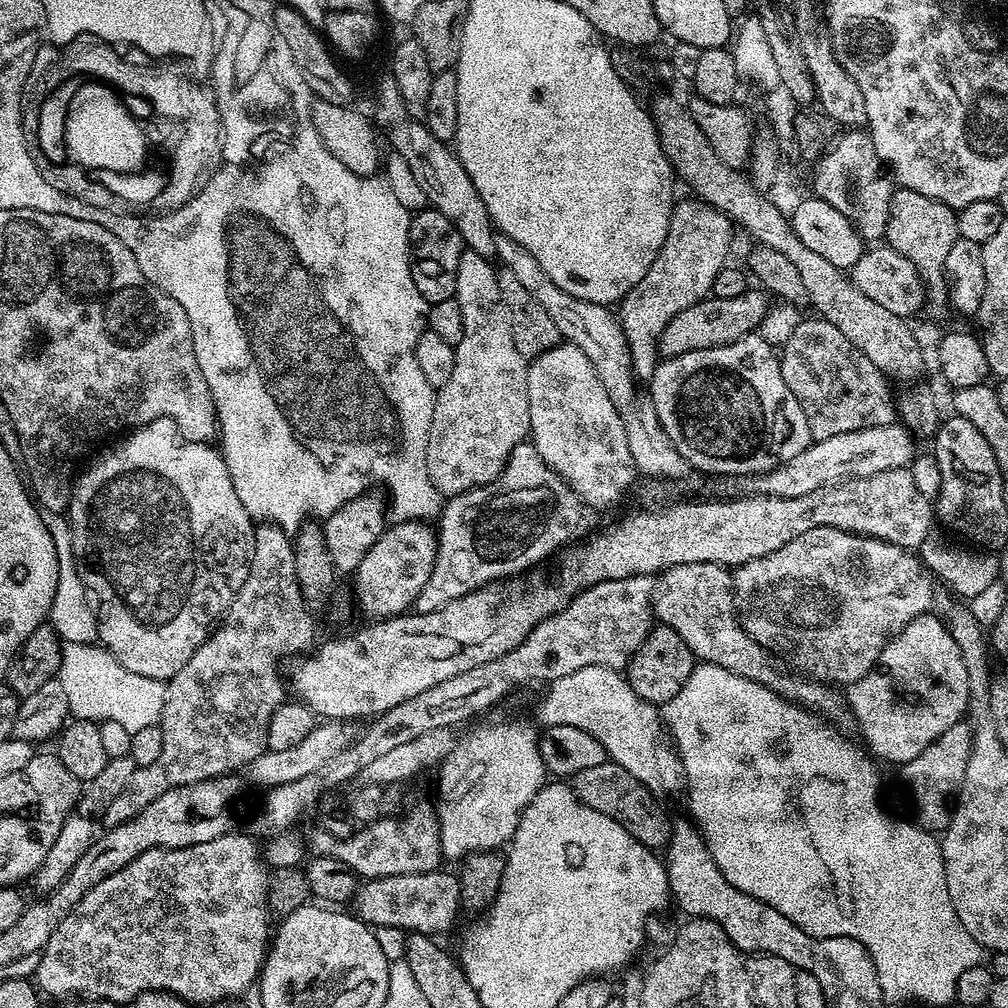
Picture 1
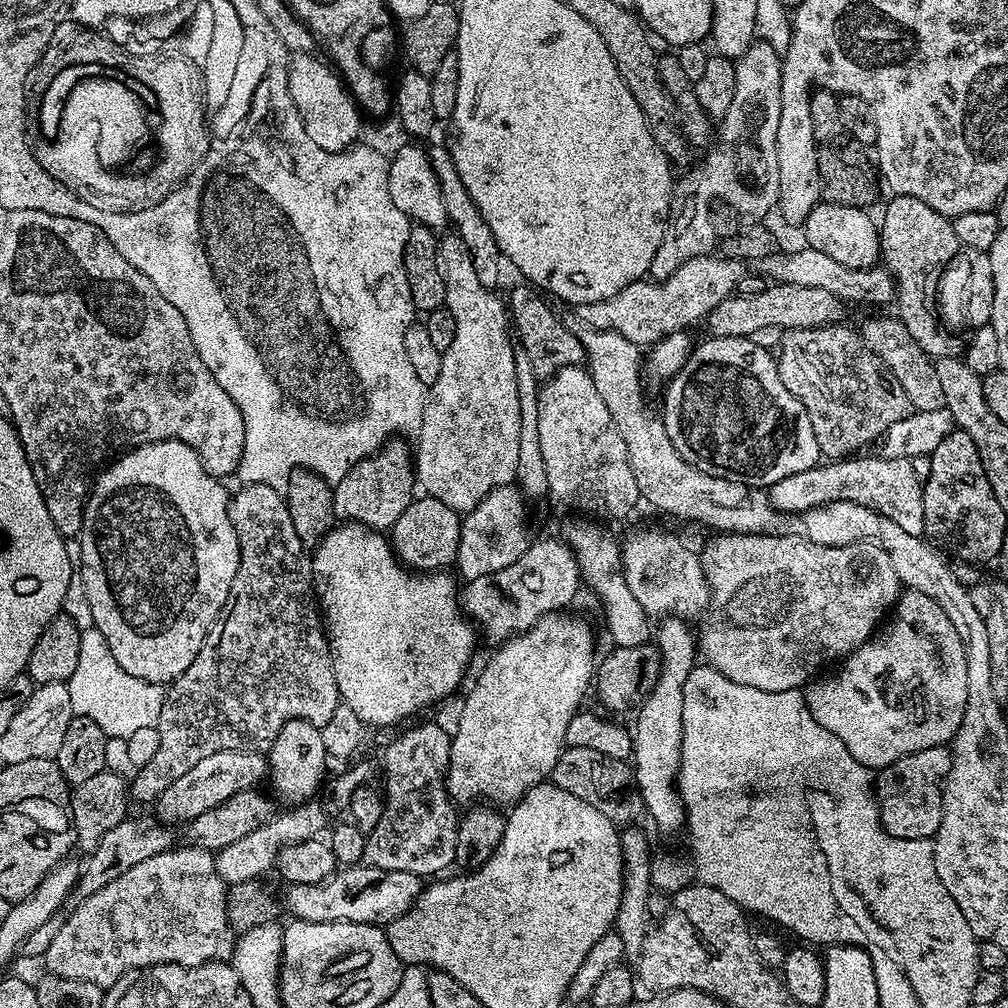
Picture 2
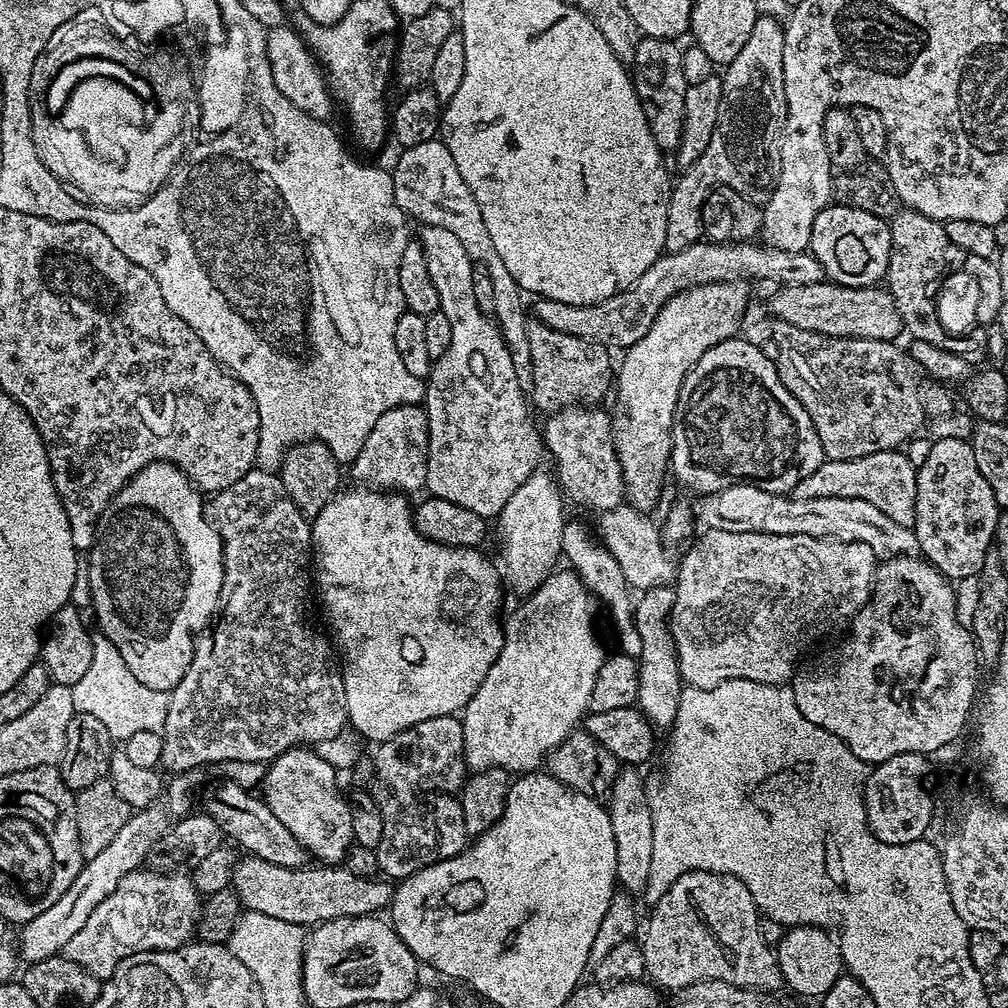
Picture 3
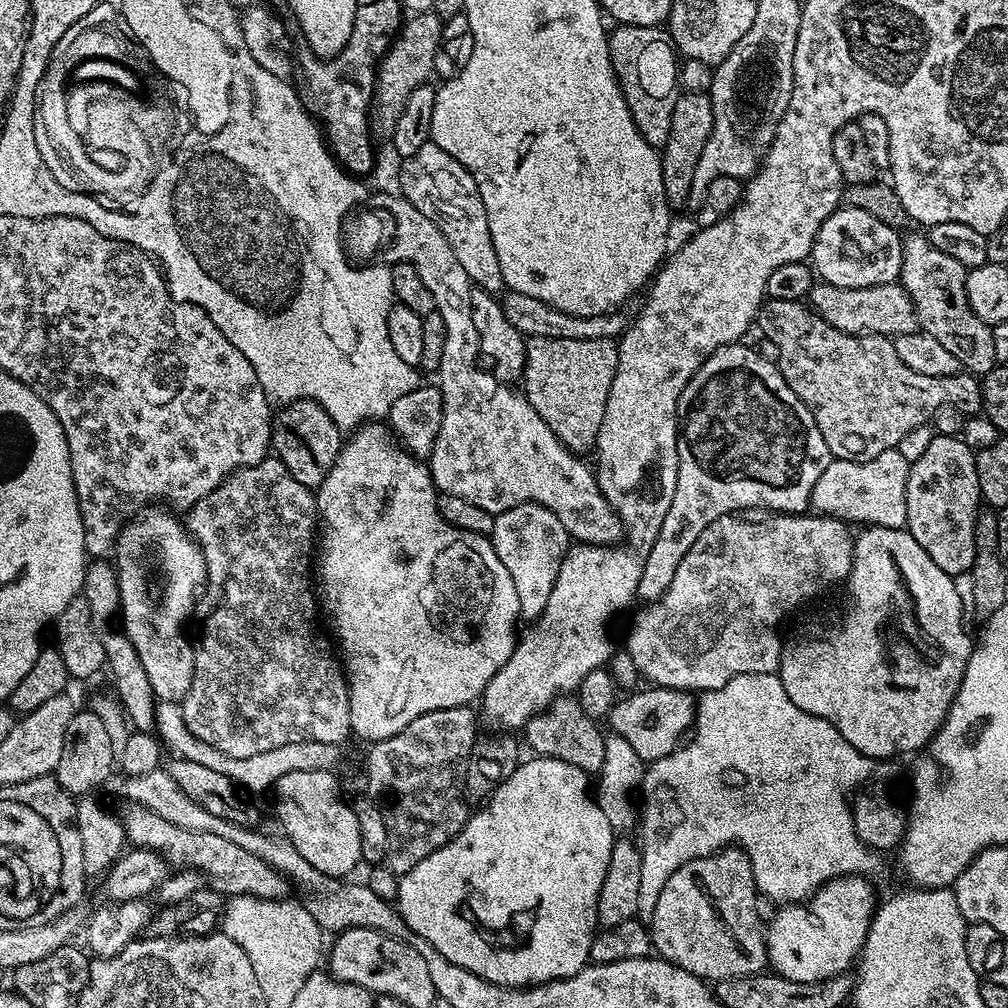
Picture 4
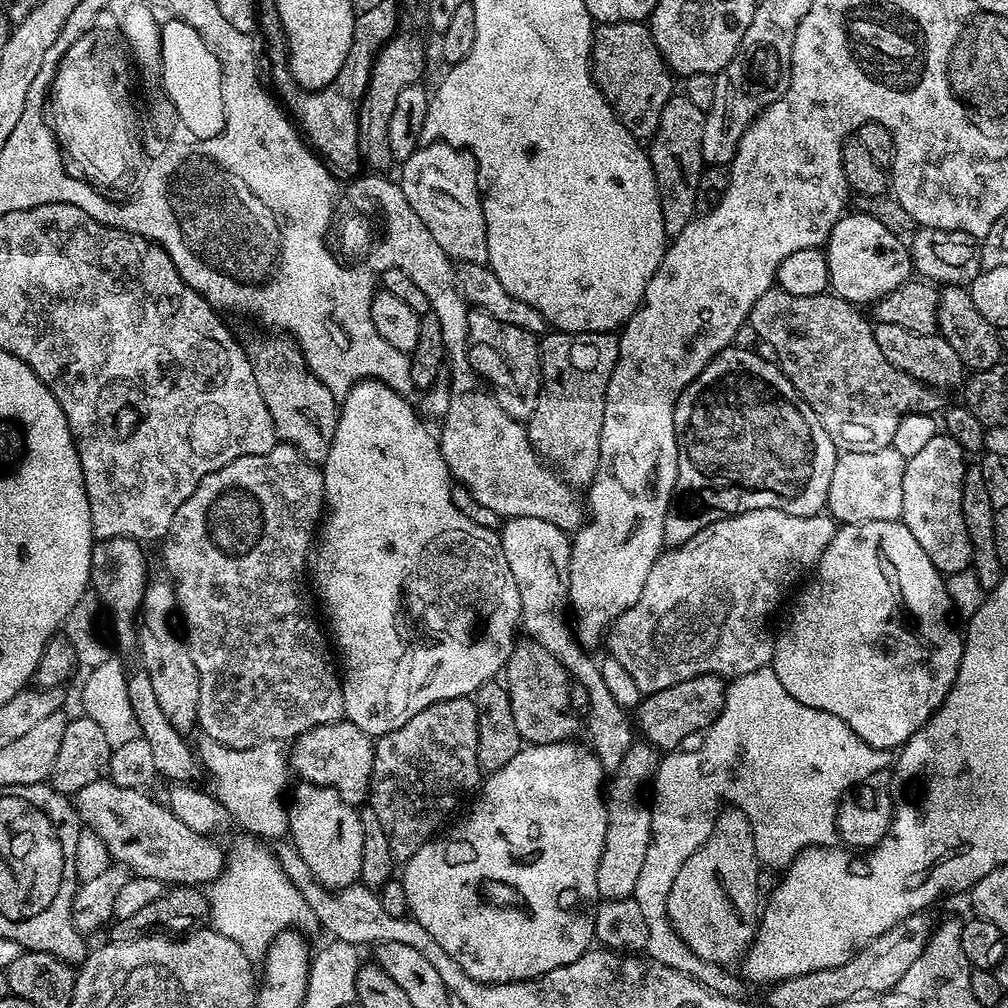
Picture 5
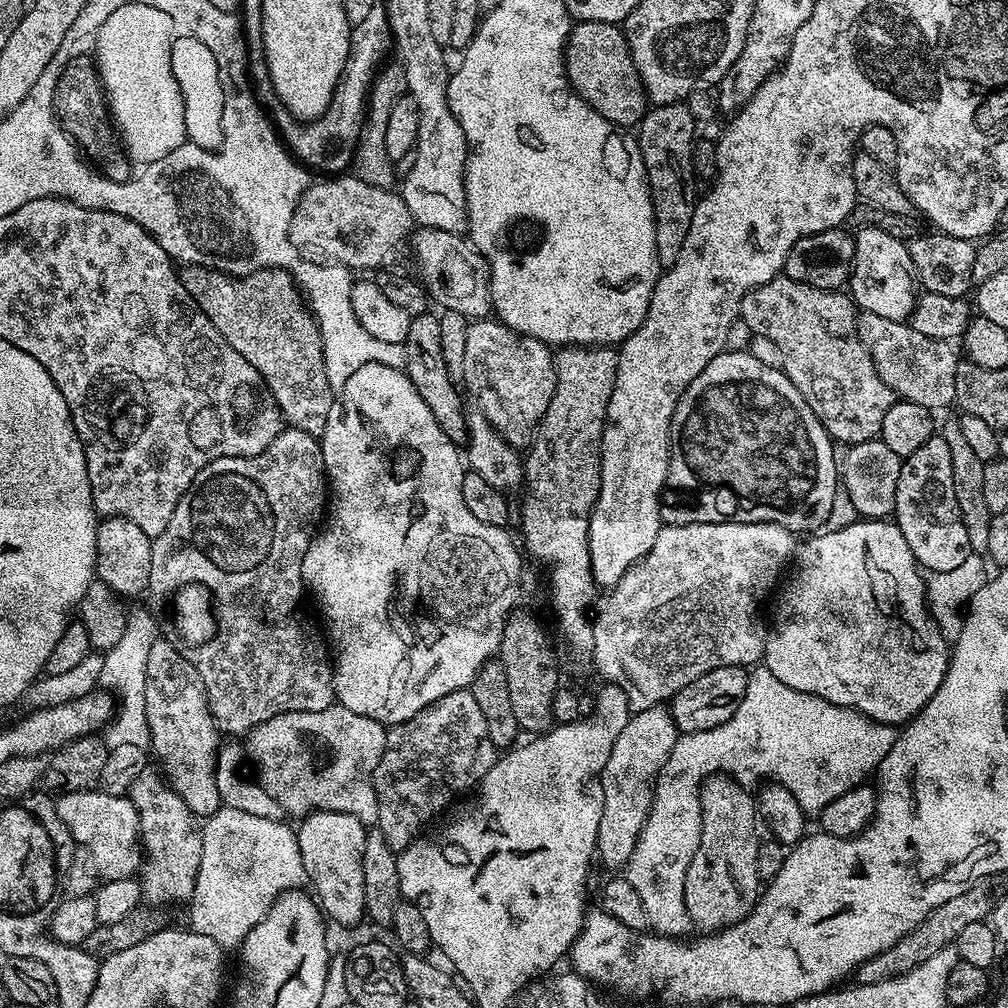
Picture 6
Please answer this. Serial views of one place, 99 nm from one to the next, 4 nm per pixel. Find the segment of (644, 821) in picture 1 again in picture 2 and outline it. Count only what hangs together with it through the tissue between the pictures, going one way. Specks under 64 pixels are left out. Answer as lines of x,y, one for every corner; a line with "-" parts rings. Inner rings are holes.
586,746
565,747
564,753
560,755
554,766
550,780
551,783
557,784
562,790
570,790
570,794
574,798
582,798
582,802
590,802
590,806
594,806
594,810
606,814
606,818
610,818
613,824
617,826
631,825
633,822
639,821
636,820
639,816
645,815
644,799
640,797
639,791
634,787
633,765
610,758
606,754
598,754
598,750
586,750

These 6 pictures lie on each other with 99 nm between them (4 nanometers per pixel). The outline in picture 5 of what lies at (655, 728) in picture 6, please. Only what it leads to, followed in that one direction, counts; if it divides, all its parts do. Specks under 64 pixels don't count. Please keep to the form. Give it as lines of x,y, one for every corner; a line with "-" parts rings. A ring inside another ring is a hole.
633,743
624,751
620,765
607,781
608,821
602,858
598,858
598,894
601,900
627,900
634,897
634,886
638,886
638,873
642,871
642,862
646,862
646,850
652,837
652,810
647,803
640,801
640,787
655,777
661,759
661,753
647,743

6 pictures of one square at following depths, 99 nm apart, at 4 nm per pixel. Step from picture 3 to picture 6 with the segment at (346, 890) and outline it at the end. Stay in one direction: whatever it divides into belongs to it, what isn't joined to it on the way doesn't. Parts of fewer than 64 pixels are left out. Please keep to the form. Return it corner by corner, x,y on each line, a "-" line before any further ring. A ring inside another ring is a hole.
99,790
62,792
55,801
58,818
66,822
73,841
90,853
101,881
127,880
139,873
142,863
140,812
134,810
127,795
115,796

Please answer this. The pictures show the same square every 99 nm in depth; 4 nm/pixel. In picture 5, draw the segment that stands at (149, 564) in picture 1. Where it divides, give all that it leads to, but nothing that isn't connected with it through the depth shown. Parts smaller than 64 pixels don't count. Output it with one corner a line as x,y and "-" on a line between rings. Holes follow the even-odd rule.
153,579
144,589
145,605
142,609
142,619
138,624
138,656
144,659
143,669
147,671
150,686
154,688
154,695
158,698
158,706
164,708
164,714
170,720
170,726
174,726
181,734
188,734
191,728
197,727
198,686
200,685
198,670
194,666
194,660
190,658
190,650
182,639
181,633
177,629
175,632
171,622
168,621
177,611
176,594
173,585
167,579
164,580

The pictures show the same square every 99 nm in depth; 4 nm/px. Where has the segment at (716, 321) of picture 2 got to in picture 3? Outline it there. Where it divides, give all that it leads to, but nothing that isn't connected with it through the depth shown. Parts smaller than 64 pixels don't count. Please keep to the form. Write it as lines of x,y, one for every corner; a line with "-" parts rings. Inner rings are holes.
827,279
822,282
810,282
810,286
781,286
778,294
770,302
770,308
776,320
790,322
790,326
798,326
802,330
810,330
818,334
826,334
834,338
862,338
863,340
895,341
896,335
904,332
902,314
898,314
898,306
894,306
894,298
887,287
851,288
841,284
833,284

